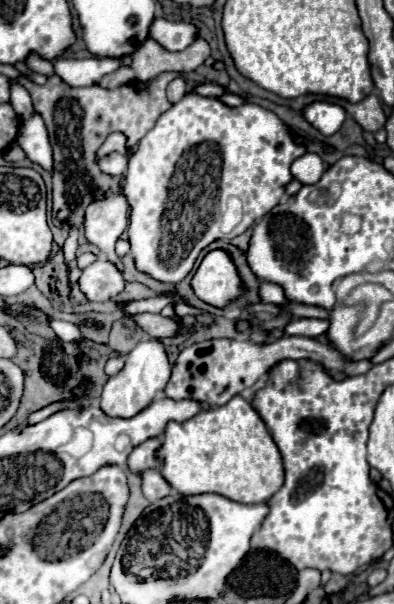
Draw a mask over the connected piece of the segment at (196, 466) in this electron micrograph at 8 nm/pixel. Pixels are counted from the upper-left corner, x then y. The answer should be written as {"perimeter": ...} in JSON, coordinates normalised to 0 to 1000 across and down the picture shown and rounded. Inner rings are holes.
{"perimeter":[[[594,656],[579,669],[518,679],[472,699],[431,699],[421,705],[416,735],[401,745],[401,755],[411,762],[411,788],[437,801],[437,808],[447,808],[467,821],[543,815],[594,831],[665,834],[680,821],[706,815],[721,801],[716,755],[680,709],[670,705],[670,699],[660,695],[640,669],[619,662],[614,656]]]}

